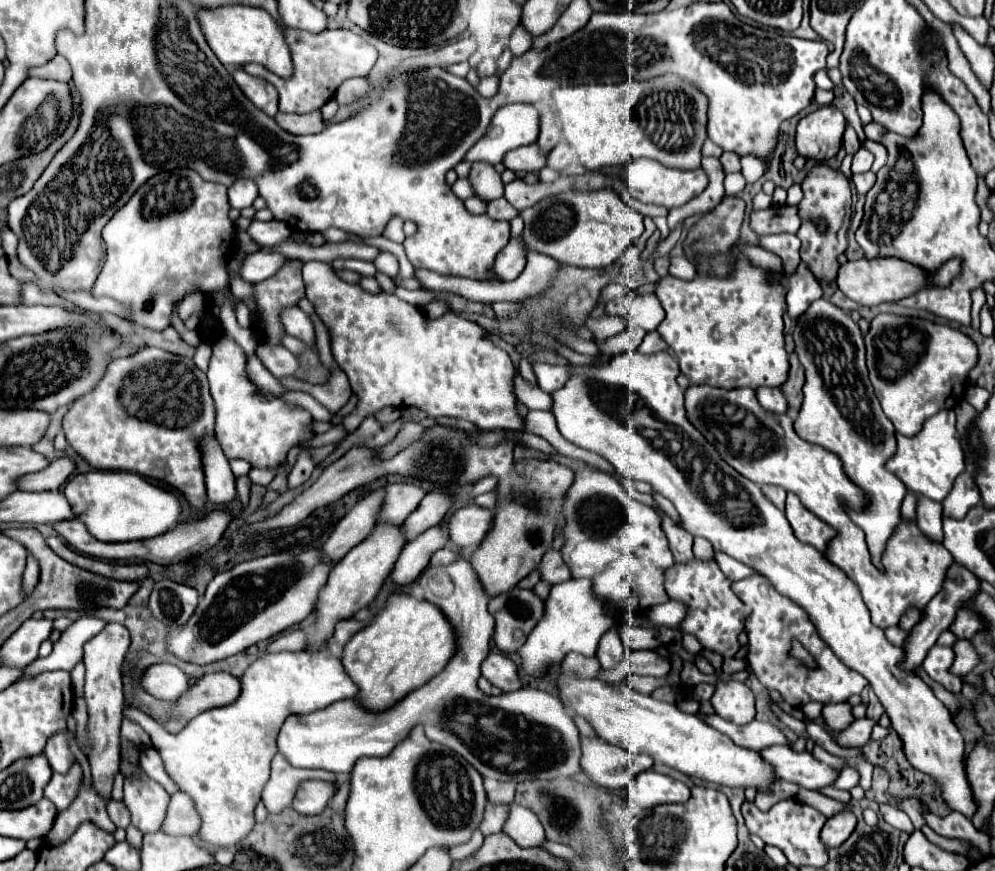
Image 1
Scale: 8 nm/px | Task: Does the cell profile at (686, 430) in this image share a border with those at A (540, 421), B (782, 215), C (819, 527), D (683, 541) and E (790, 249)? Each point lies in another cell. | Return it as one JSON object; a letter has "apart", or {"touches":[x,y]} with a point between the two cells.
{"A":{"touches":[581,446]},"B":"apart","C":{"touches":[797,536]},"D":{"touches":[686,530]},"E":"apart"}

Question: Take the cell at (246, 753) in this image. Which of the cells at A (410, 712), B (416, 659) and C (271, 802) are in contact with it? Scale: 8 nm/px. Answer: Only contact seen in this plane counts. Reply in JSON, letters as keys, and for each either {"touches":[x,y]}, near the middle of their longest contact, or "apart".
{"A":{"touches":[305,713]},"B":{"touches":[349,677]},"C":{"touches":[268,777]}}

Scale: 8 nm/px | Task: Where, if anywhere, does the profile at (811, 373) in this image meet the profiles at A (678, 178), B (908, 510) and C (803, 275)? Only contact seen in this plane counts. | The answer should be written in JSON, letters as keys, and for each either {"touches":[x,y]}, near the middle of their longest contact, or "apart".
{"A":"apart","B":{"touches":[901,503]},"C":{"touches":[807,308]}}

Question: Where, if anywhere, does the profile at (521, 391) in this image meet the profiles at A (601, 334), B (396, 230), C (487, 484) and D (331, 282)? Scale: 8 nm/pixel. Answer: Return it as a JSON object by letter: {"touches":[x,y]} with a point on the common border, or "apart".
{"A":"apart","B":"apart","C":"apart","D":{"touches":[512,388]}}

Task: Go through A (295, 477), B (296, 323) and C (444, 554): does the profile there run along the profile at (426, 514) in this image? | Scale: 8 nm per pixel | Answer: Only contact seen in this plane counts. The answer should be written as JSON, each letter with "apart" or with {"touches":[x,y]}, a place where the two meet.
{"A":"apart","B":"apart","C":"apart"}

